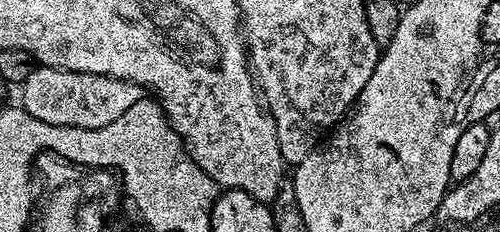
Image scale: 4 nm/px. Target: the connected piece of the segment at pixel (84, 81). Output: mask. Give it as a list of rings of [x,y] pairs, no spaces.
[[[39,65],[31,72],[29,79],[21,87],[23,101],[21,107],[33,119],[57,127],[77,127],[78,129],[96,129],[109,127],[113,119],[121,119],[133,103],[144,100],[142,85],[132,81],[122,81],[116,77],[106,77],[96,73],[78,73],[54,69],[48,65]]]

